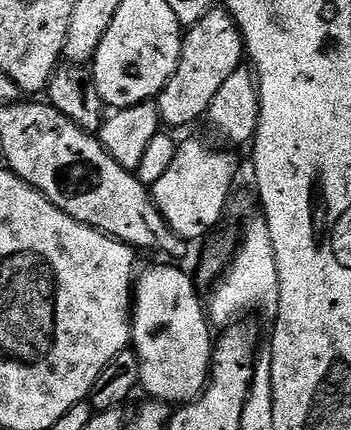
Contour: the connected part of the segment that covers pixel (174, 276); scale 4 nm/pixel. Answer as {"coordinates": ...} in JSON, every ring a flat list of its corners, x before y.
{"coordinates":[[155,264,138,273,133,284,133,307,131,309,131,344,139,356,139,384,150,397,182,406,194,402,207,386,211,370,211,349,213,347,212,325,209,323,205,304,199,301,196,281,186,276,171,264]]}

